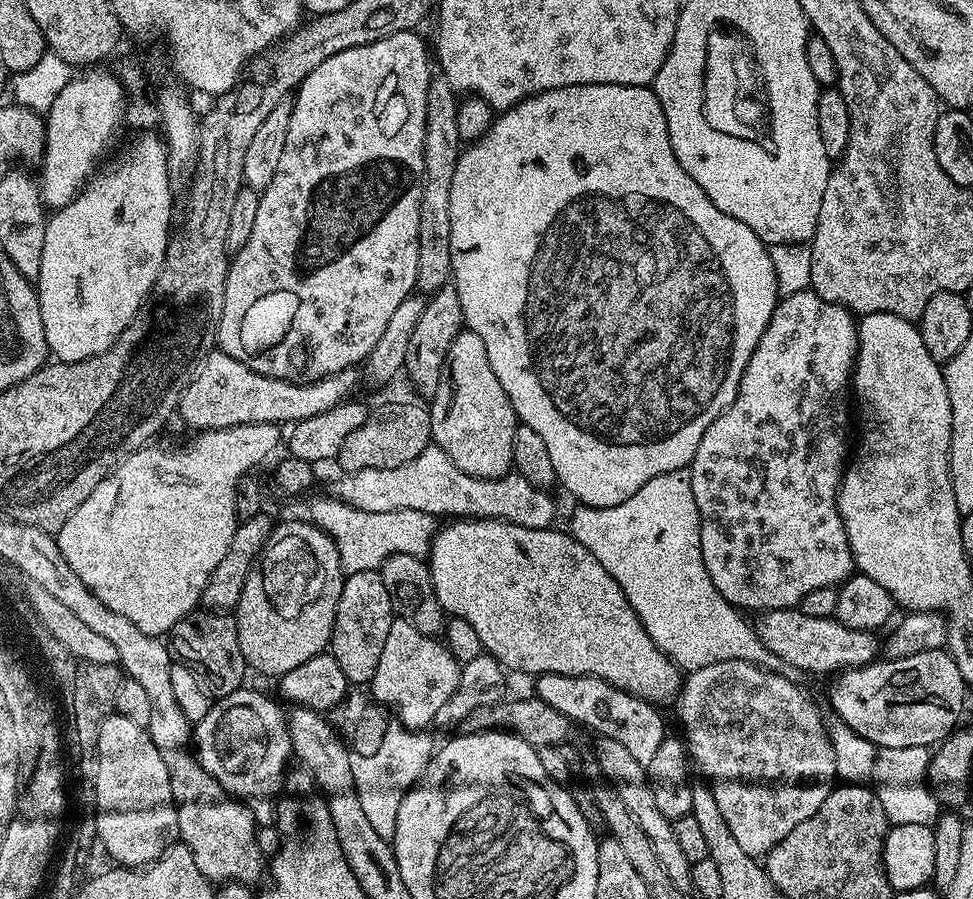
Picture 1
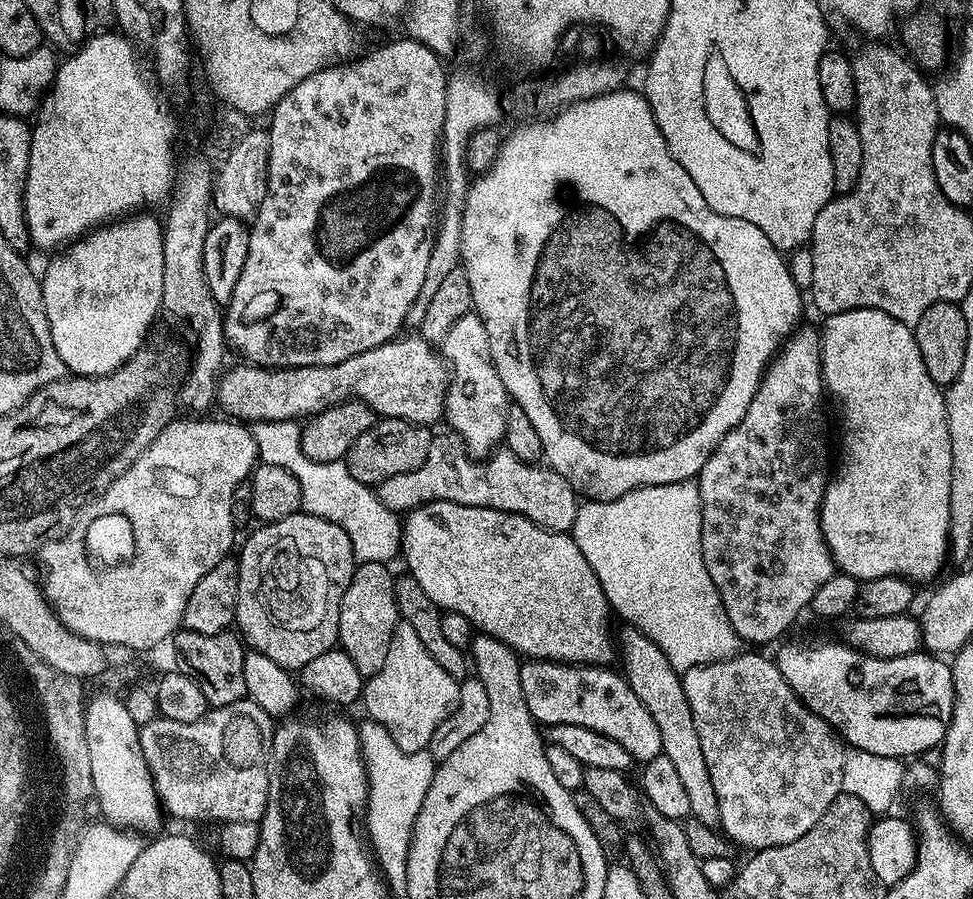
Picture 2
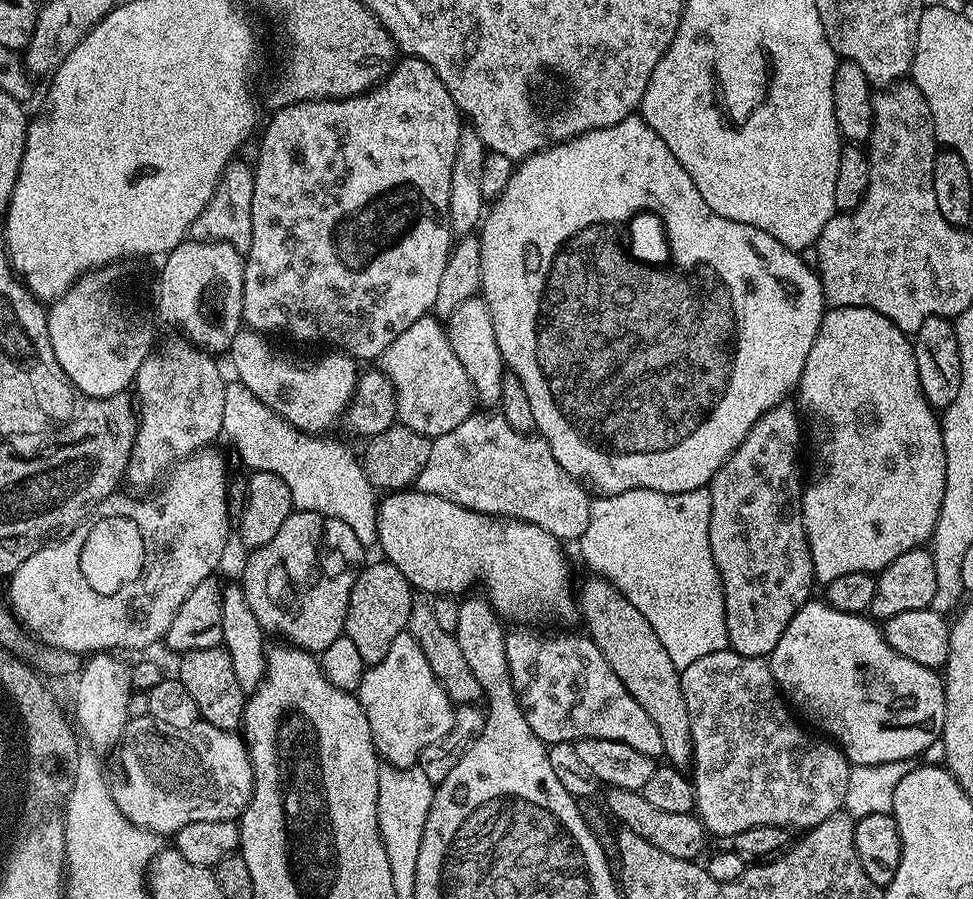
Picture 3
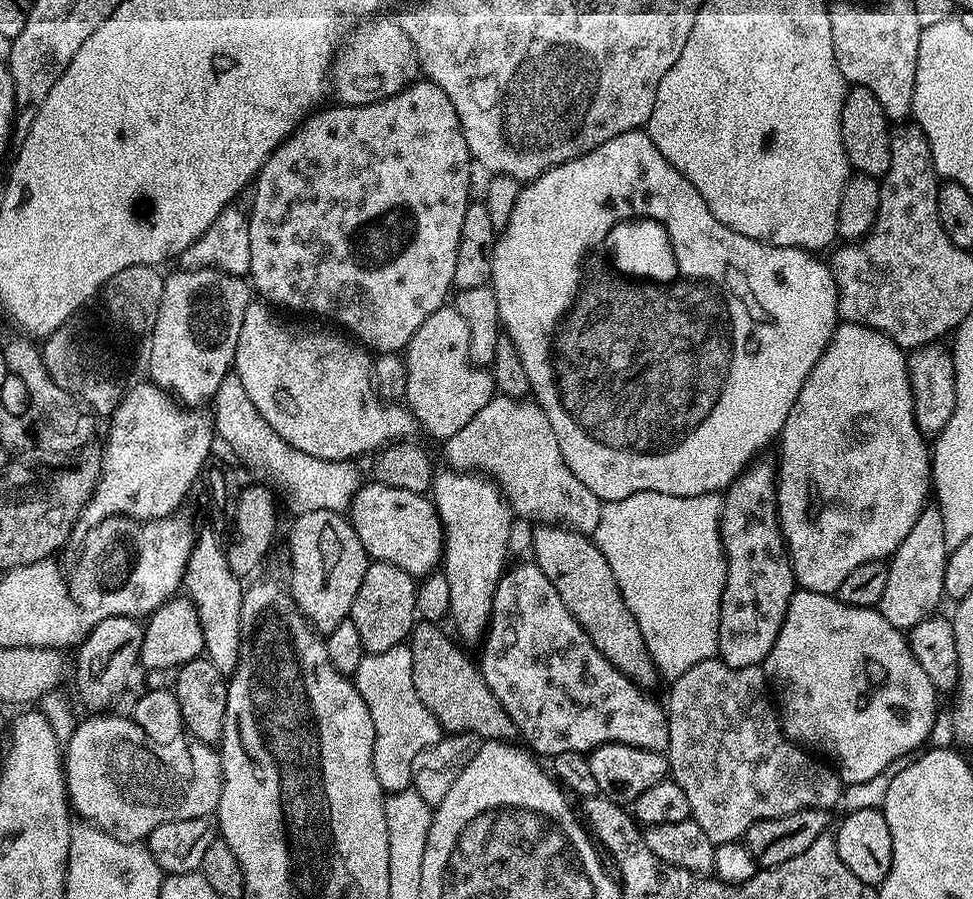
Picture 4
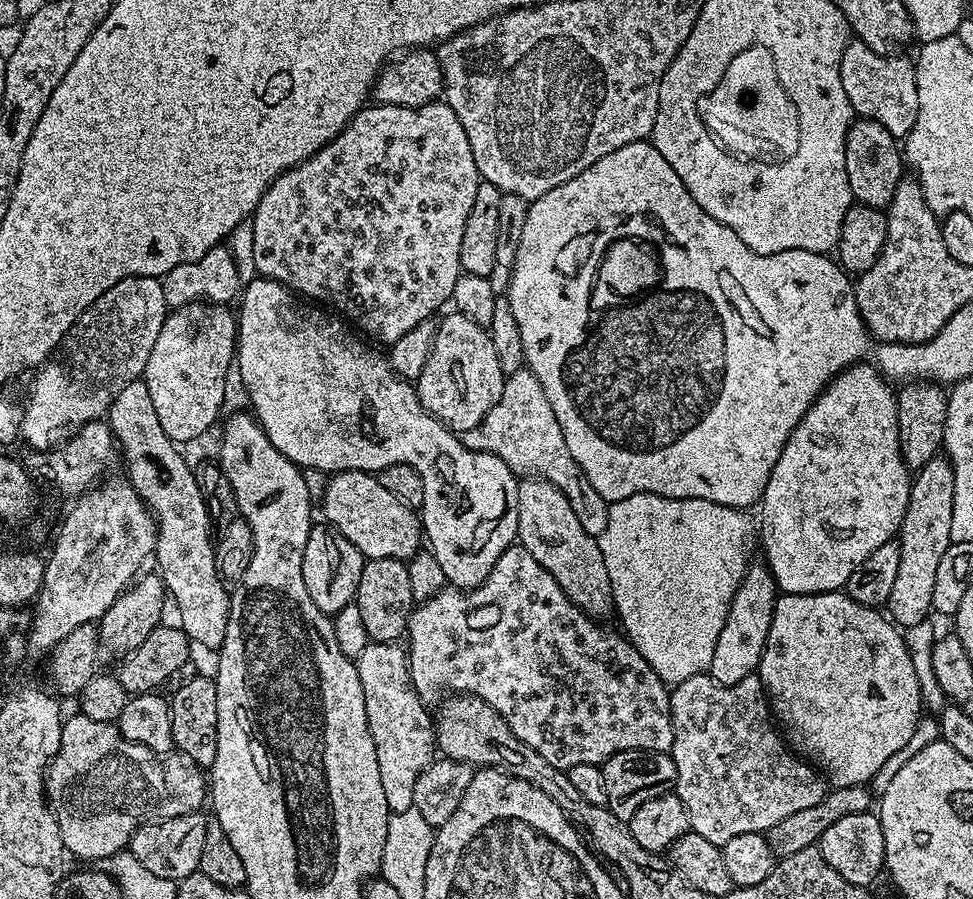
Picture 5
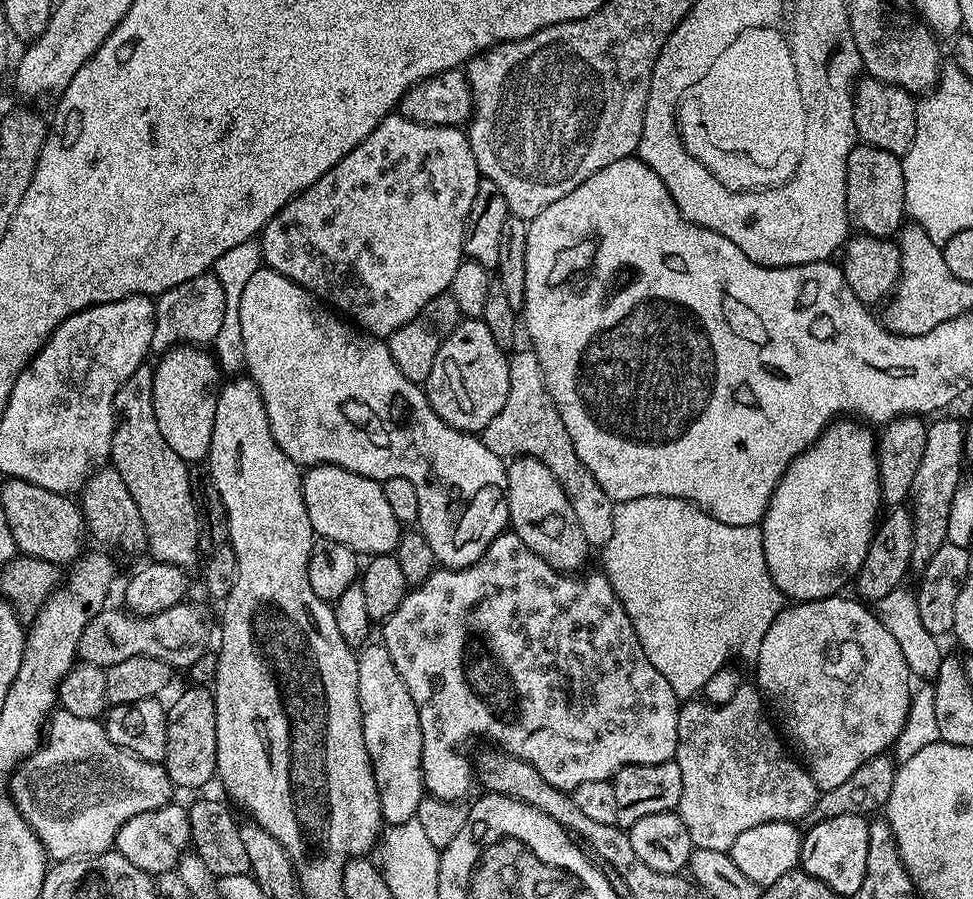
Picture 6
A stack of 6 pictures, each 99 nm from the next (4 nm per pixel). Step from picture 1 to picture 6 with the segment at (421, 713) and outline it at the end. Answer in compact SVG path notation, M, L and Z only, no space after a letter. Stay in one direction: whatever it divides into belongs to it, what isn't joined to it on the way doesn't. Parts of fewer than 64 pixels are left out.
M369 642L363 645L359 649L356 661L358 662L358 702L362 710L362 734L366 738L366 750L370 754L370 762L374 770L374 782L378 782L378 798L382 802L385 825L401 824L407 820L415 820L418 806L424 801L426 795L424 771L422 770L422 722L418 722L418 706L414 706L414 698L410 698L410 690L406 690L406 682L402 682L402 674L398 674L398 669L390 659L390 650L386 650L383 643Z

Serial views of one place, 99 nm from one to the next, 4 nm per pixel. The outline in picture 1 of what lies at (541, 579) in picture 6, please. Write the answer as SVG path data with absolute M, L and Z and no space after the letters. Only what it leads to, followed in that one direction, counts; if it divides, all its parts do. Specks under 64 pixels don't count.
M546 672L535 677L535 699L546 702L546 706L554 706L558 714L566 714L573 725L589 728L597 737L614 738L638 763L648 765L658 746L662 746L666 735L664 720L660 717L661 709L657 705L630 694L626 690L618 690L610 682L593 676L567 676Z

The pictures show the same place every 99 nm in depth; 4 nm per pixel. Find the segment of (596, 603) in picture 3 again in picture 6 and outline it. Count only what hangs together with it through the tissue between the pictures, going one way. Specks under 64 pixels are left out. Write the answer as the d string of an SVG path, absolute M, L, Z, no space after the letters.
M517 456L507 465L508 473L508 511L510 528L522 538L554 570L565 574L576 574L587 562L584 555L589 551L588 539L578 526L574 506L568 504L566 490L560 488L557 480L552 479L550 469L533 456Z

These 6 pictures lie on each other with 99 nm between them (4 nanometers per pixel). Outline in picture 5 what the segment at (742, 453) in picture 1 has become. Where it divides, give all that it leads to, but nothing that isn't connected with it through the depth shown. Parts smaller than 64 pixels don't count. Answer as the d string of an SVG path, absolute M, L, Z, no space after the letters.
M764 562L749 563L740 589L730 602L730 610L726 614L726 626L722 626L722 634L718 634L718 646L714 646L714 658L710 658L708 672L719 684L732 686L734 682L742 682L742 678L753 675L760 667L760 659L766 647L766 638L770 634L770 622L774 614L778 589L772 571Z

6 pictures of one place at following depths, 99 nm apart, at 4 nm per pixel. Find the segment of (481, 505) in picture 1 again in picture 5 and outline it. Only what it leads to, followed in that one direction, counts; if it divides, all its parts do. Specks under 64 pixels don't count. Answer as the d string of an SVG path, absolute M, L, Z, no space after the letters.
M525 366L516 372L507 373L502 398L498 398L498 402L494 402L494 406L490 406L486 418L482 418L482 422L478 422L478 426L474 426L462 434L462 439L470 450L494 454L498 458L502 458L502 462L506 462L506 466L510 466L510 470L515 472L517 477L550 482L552 487L557 488L560 494L574 506L574 514L582 522L586 534L598 538L606 530L609 501L604 500L602 494L598 494L598 490L594 490L594 486L590 486L586 474L582 474L578 462L574 462L570 450L566 450L566 438L562 438L562 426L558 426L558 418L554 418L554 409L550 407L550 398L546 398L546 390L542 390L542 382L538 382L538 378L534 378L534 374L528 367Z

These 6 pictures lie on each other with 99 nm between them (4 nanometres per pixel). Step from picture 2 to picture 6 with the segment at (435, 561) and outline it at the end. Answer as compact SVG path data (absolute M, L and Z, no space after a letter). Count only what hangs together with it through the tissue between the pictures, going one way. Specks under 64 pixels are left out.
M318 464L303 473L304 501L310 526L317 537L342 542L351 552L365 557L395 553L402 525L394 518L390 502L384 497L381 481L354 474L333 464Z

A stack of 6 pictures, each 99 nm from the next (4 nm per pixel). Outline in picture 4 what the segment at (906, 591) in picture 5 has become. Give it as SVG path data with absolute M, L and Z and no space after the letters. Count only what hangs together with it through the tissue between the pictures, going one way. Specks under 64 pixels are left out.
M925 506L918 522L914 522L914 530L906 534L906 542L902 542L887 561L886 590L882 593L878 610L890 626L901 630L913 628L939 609L940 601L945 599L944 579L949 551L942 534L940 509Z

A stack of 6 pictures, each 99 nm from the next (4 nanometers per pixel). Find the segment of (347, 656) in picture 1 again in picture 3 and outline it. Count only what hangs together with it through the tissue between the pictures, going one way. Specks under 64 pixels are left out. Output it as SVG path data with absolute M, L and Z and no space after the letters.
M387 562L379 563L369 563L361 567L350 590L350 602L344 619L343 635L348 636L350 642L354 642L354 647L361 652L365 665L377 664L382 662L382 658L386 658L394 638L398 638L398 634L405 632L408 627L414 599L414 589L402 570Z

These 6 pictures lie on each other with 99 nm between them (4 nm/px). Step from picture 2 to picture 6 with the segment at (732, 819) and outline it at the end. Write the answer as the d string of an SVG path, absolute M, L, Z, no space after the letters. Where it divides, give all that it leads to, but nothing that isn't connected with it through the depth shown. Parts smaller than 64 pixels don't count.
M740 687L738 694L734 694L734 698L725 704L709 704L703 699L693 698L680 705L678 746L674 757L678 770L682 770L682 798L678 811L682 822L686 822L693 848L731 853L738 834L766 822L800 822L803 816L804 819L811 817L816 804L816 783L803 763L790 754L781 733L774 727L766 711L763 695L755 687L752 688Z

